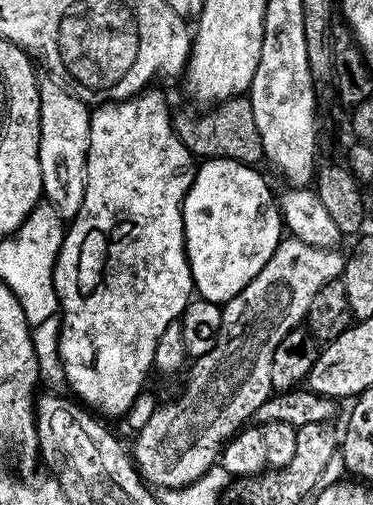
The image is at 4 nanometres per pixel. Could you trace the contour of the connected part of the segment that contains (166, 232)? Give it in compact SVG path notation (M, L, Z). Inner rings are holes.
M143 91L137 97L129 97L127 101L109 101L107 105L99 105L91 112L90 146L86 152L84 203L80 203L80 211L63 232L62 246L54 264L54 289L58 292L58 307L62 321L62 329L59 332L59 356L62 359L66 384L69 392L83 406L89 407L103 418L118 416L121 418L133 407L134 401L143 393L146 385L144 384L146 372L154 369L154 350L160 335L164 335L168 323L181 318L182 312L190 304L192 294L195 292L190 264L186 258L186 232L182 222L182 204L186 198L186 192L190 190L190 185L194 181L196 158L176 135L170 109L166 106L165 95L150 92Z

